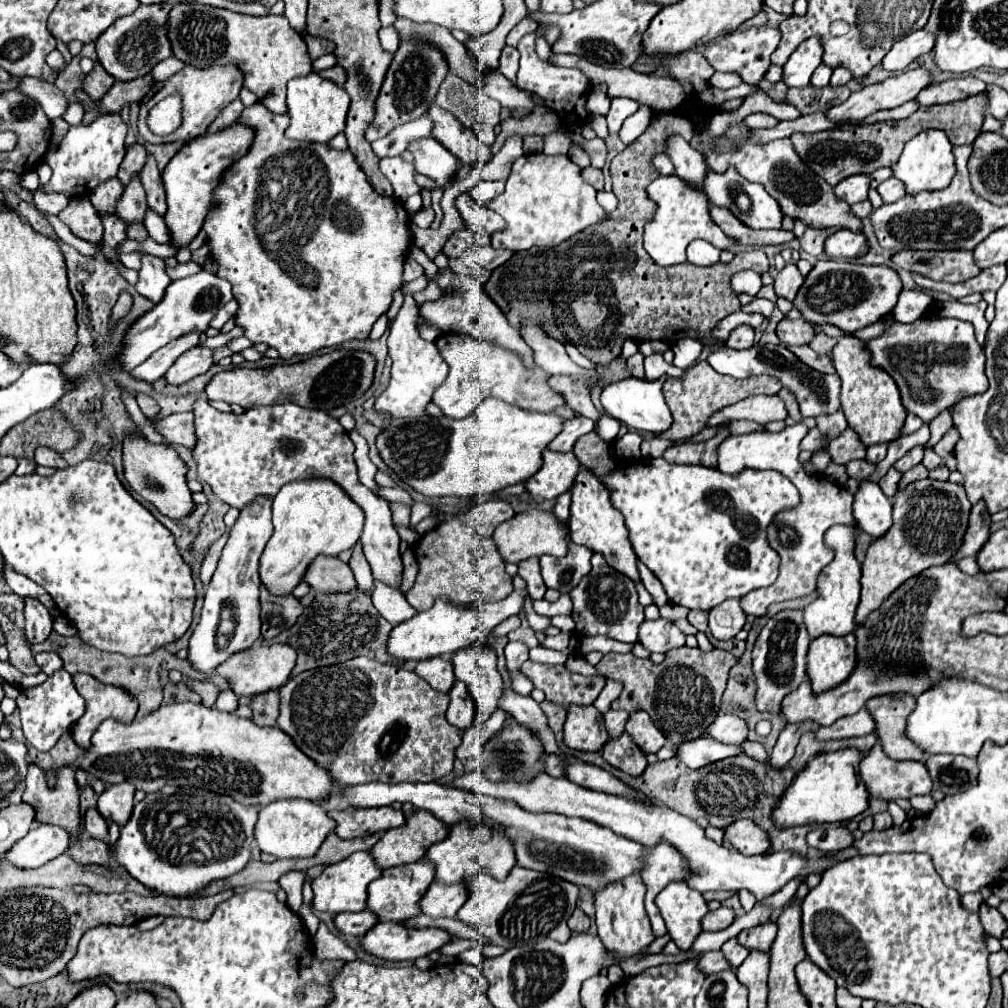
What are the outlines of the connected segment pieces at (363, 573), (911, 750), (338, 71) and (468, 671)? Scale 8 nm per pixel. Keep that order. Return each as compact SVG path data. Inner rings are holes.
M357 543L353 547L353 557L349 561L353 573L355 573L355 579L357 579L357 585L361 587L361 591L367 591L367 595L373 595L373 577L371 577L371 567L361 551L361 545Z
M897 693L897 695L879 695L869 699L865 705L875 723L877 723L877 735L881 739L883 751L897 761L923 761L927 755L907 737L905 723L907 717L915 709L915 697Z
M335 65L335 67L331 67L331 69L325 69L325 71L319 71L319 75L321 75L323 79L329 79L329 81L337 83L337 85L345 83L345 71L343 71L339 65Z
M489 647L483 649L465 649L457 651L453 657L455 677L463 681L476 707L473 724L481 728L485 719L499 709L499 699L503 691L503 681L497 671L497 655Z

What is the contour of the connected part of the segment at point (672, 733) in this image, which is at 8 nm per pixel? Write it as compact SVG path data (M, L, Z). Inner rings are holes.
M685 645L669 651L667 659L661 665L655 665L651 659L639 659L633 653L607 653L597 665L597 671L607 679L623 683L625 687L619 699L611 703L611 709L625 709L627 713L649 713L655 727L665 735L665 739L673 745L681 745L685 741L703 737L707 727L715 721L729 671L733 665L737 665L737 661L739 659L735 655L721 649L703 653L699 647L691 649Z

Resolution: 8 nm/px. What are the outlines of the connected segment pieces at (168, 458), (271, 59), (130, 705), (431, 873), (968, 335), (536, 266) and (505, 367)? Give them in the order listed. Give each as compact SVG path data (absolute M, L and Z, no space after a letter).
M133 431L123 439L123 473L127 487L141 495L145 501L153 503L163 515L169 519L183 519L195 511L193 495L187 487L187 465L181 461L181 457L175 453L175 449L167 443L149 443L141 435L133 435Z
M193 1L175 3L169 13L169 41L173 43L173 55L187 65L237 65L245 75L245 87L251 89L271 113L287 113L287 81L313 71L313 61L307 55L303 37L293 31L283 15L251 17Z
M77 673L73 683L79 695L87 701L85 715L73 725L71 735L81 749L91 747L93 731L105 721L107 717L117 719L121 723L133 721L137 713L137 699L129 695L123 687L105 685L87 673Z
M417 861L417 863L385 869L377 881L369 883L367 905L369 909L373 909L373 913L377 913L379 921L395 921L395 923L407 921L421 913L419 901L427 893L433 879L435 879L435 867L429 861Z
M917 319L913 323L893 323L879 337L865 341L865 349L871 353L871 365L885 369L899 387L901 403L907 411L921 417L925 423L935 419L941 411L949 409L957 397L969 397L987 389L985 377L985 353L973 335L973 325L959 319Z
M659 113L651 119L649 129L629 147L625 147L623 153L619 153L611 161L611 179L613 179L613 193L619 201L617 209L609 213L609 217L597 225L587 227L579 235L573 235L565 243L551 247L551 249L527 249L515 253L505 265L497 267L491 273L491 279L485 285L485 293L499 305L499 309L505 313L509 323L519 329L521 319L531 317L547 329L547 333L559 341L563 339L563 333L559 329L567 331L591 331L593 335L585 335L579 339L577 349L595 365L607 367L615 357L621 355L621 345L625 339L633 339L637 343L647 339L661 339L661 341L677 341L683 337L691 337L697 341L705 341L711 333L711 329L729 313L735 313L741 309L741 303L735 299L733 291L729 291L729 279L737 271L753 269L757 273L769 271L769 259L761 249L751 251L739 251L735 253L735 259L731 263L715 263L709 267L697 267L691 263L683 263L677 267L657 267L649 255L643 251L643 227L653 217L653 203L649 203L649 197L645 195L645 187L659 177L659 171L653 167L651 157L657 153L665 153L665 143L671 135L681 135L683 139L693 137L693 125L689 119L671 115L671 113Z
M457 333L439 335L435 345L445 363L449 365L449 373L433 393L433 403L441 407L441 411L451 419L467 417L485 397L497 397L521 409L541 413L555 411L557 407L567 403L561 393L549 387L547 383L549 375L541 367L527 369L517 353L501 345L483 341L473 335L457 335Z

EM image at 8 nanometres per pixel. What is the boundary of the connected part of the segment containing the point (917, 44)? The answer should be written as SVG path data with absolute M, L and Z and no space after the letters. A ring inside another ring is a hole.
M919 29L919 31L913 31L909 35L905 35L903 39L899 39L891 51L885 55L881 67L887 69L887 71L903 71L907 69L907 65L911 61L915 61L917 57L929 53L935 45L935 35L925 31L925 29Z

